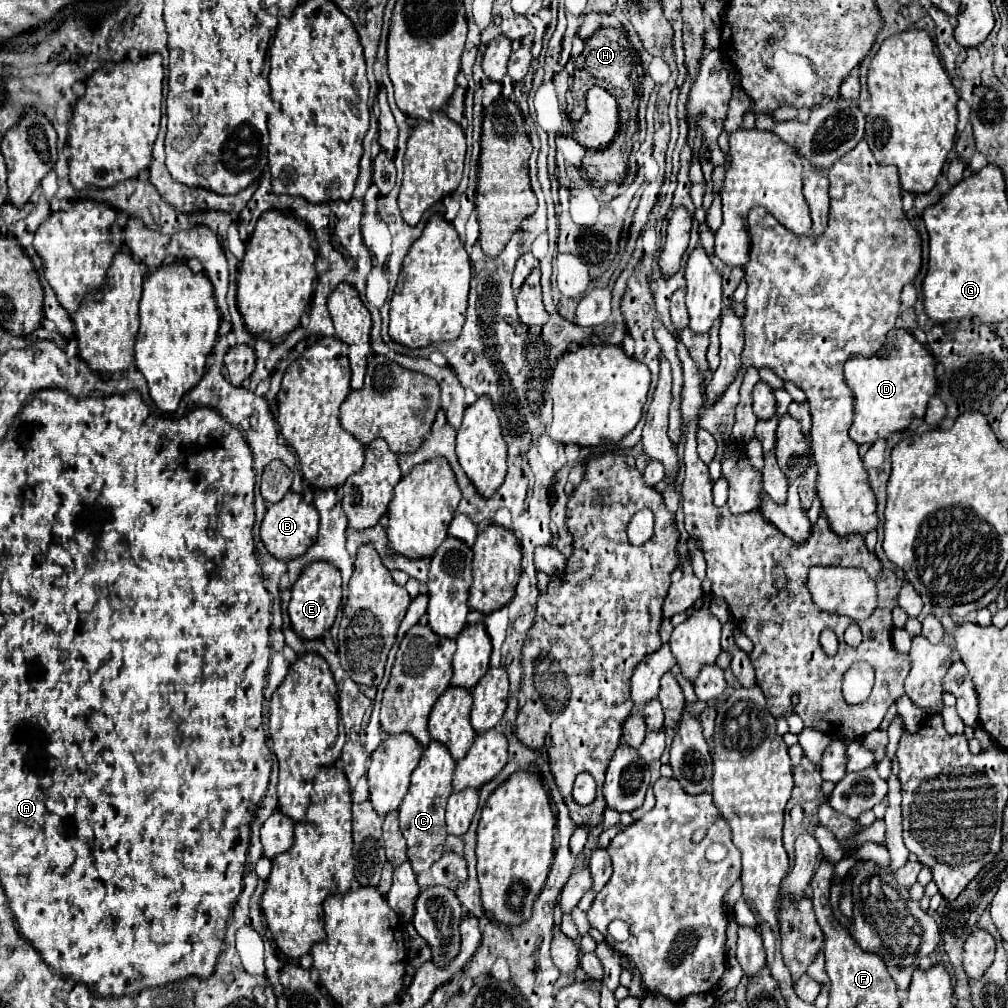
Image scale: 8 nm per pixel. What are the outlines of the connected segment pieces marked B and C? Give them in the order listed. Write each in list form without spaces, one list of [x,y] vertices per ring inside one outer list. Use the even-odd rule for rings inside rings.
[[[288,491],[280,503],[272,503],[266,509],[264,521],[260,525],[260,539],[264,541],[266,549],[282,561],[290,561],[300,557],[314,541],[318,533],[318,511],[312,503],[306,503],[300,493]]]
[[[430,741],[430,745],[422,753],[418,767],[412,773],[410,789],[398,809],[400,831],[408,843],[408,861],[412,863],[412,869],[416,875],[430,871],[432,863],[436,863],[436,859],[440,859],[440,855],[442,855],[442,845],[446,839],[444,809],[446,809],[446,801],[452,793],[454,765],[456,765],[456,761],[452,759],[450,751],[442,743]]]

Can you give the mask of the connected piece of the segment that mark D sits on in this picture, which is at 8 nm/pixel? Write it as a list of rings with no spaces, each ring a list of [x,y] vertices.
[[[892,329],[878,355],[848,359],[844,365],[844,377],[854,393],[854,423],[850,427],[850,439],[858,445],[872,445],[894,431],[906,429],[912,419],[922,419],[930,397],[936,393],[934,361],[926,353],[926,347],[906,329]]]

